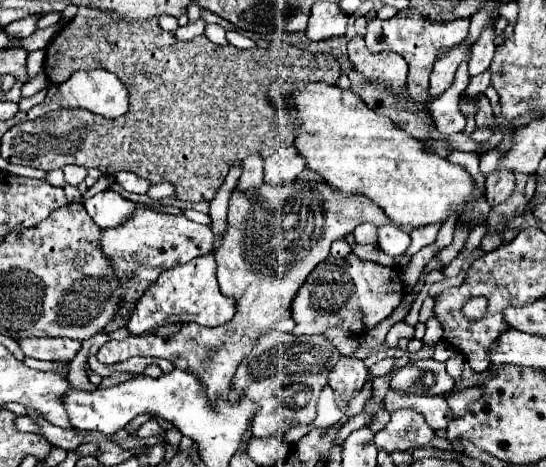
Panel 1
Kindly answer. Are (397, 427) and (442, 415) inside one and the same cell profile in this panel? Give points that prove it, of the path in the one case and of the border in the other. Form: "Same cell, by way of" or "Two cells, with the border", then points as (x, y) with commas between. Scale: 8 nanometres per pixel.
Two cells, with the border (391, 413), (404, 408), (415, 410), (424, 415), (428, 426), (435, 430)

